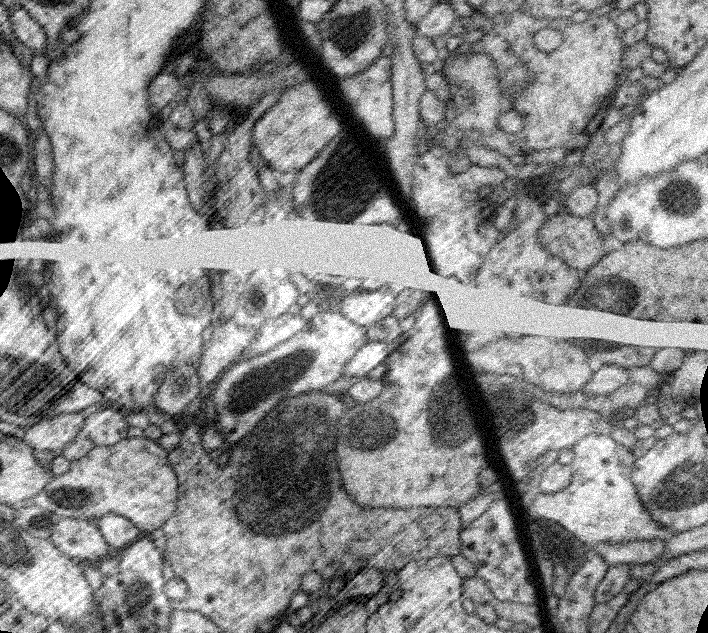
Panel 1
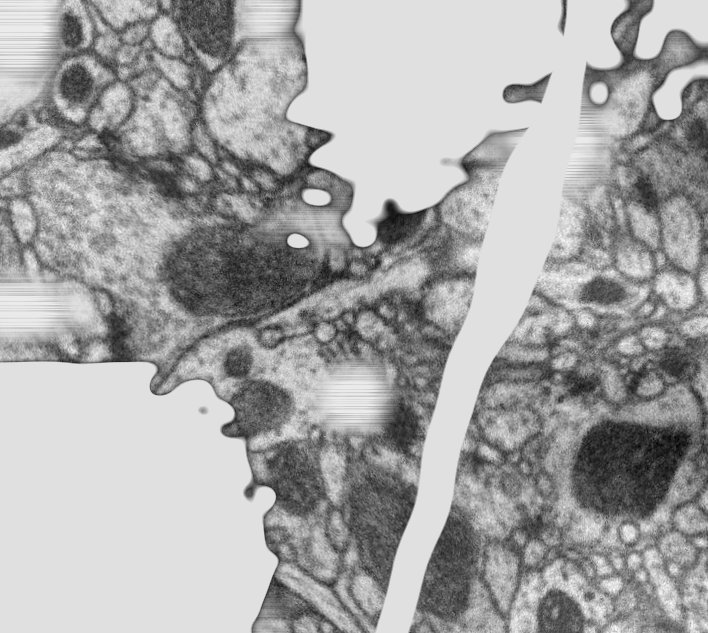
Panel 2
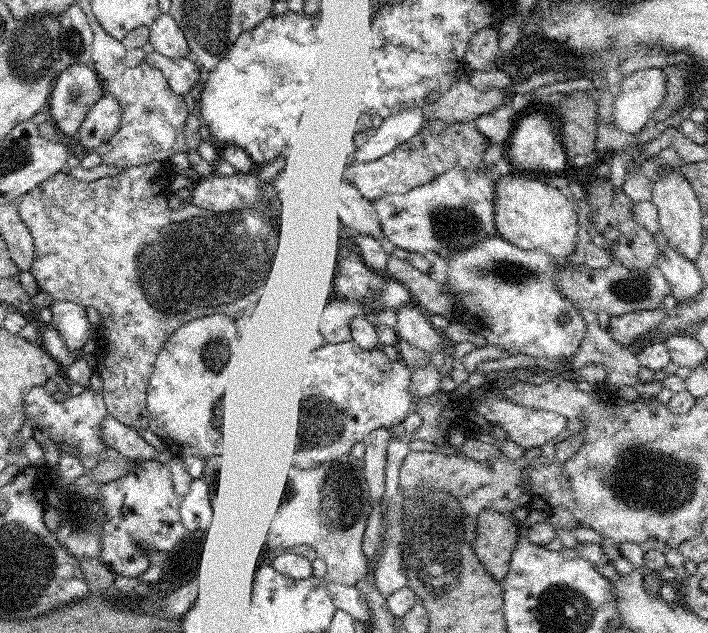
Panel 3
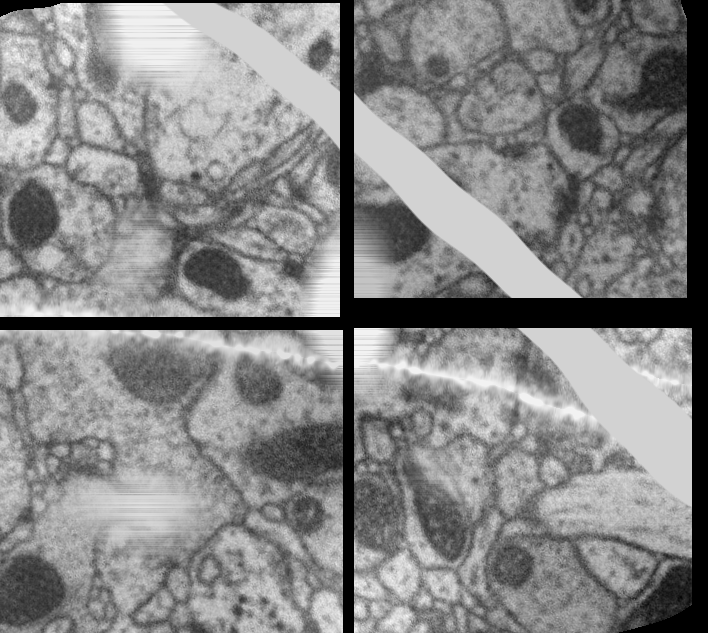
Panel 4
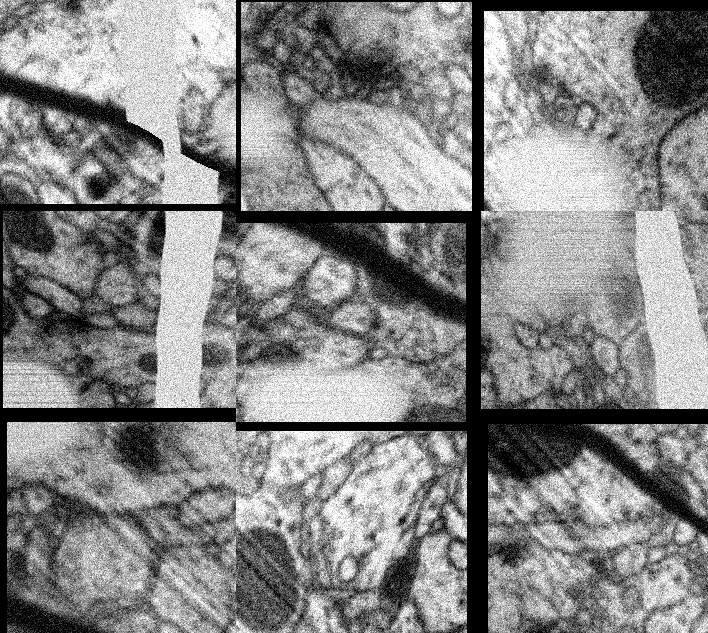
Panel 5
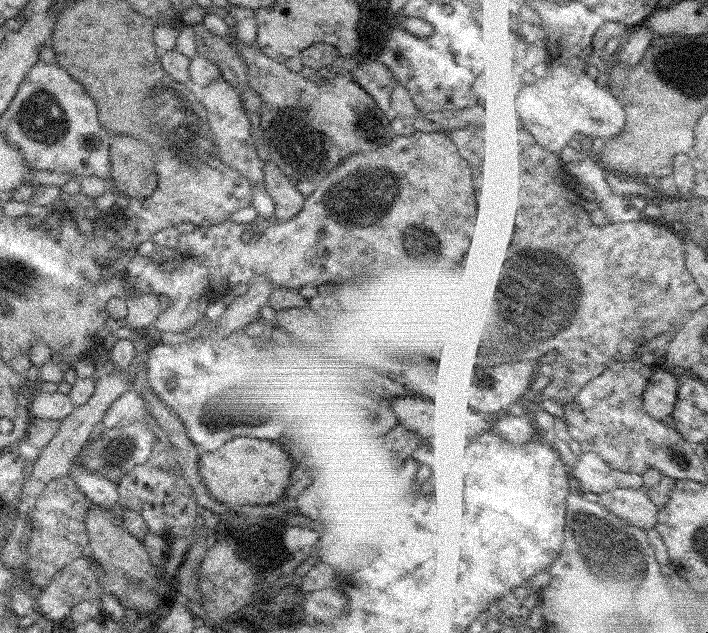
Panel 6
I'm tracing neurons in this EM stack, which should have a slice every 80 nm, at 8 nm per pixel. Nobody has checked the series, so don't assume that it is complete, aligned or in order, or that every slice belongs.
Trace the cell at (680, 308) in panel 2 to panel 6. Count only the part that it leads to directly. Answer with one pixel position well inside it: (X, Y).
(101, 492)

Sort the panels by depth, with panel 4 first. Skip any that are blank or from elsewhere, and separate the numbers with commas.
4, 5, 1, 6, 3, 2

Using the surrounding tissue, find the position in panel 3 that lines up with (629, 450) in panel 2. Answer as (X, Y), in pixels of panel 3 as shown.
(656, 462)

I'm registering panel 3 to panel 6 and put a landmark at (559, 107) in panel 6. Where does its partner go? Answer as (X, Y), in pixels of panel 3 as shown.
(72, 429)

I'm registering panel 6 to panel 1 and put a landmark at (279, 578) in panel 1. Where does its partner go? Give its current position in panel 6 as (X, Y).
(616, 243)

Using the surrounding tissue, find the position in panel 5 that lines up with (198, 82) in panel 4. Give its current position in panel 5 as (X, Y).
(53, 52)

